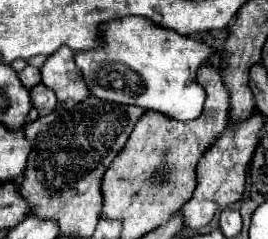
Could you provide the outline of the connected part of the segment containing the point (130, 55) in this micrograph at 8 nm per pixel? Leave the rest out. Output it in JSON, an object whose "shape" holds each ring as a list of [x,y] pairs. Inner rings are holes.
{"shape":[[[128,16],[106,24],[102,28],[102,48],[78,52],[76,66],[86,80],[88,92],[96,98],[156,110],[174,120],[194,120],[202,114],[206,98],[204,88],[196,82],[196,70],[208,56],[212,56],[208,44],[178,36],[170,28],[154,28],[142,16]]]}

